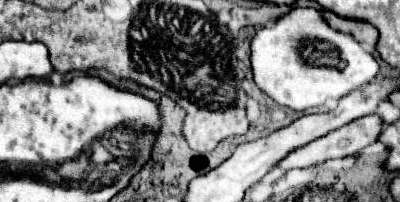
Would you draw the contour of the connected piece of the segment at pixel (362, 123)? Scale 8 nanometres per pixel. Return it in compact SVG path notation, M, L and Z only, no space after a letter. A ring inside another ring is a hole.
M366 115L354 119L348 125L328 133L326 137L320 137L314 143L308 143L306 147L292 151L278 165L284 169L302 169L328 159L358 155L366 145L374 143L380 137L382 125L384 123L380 115Z

